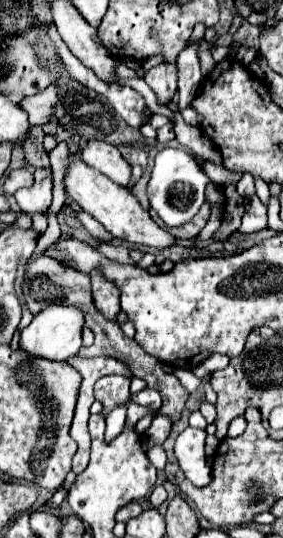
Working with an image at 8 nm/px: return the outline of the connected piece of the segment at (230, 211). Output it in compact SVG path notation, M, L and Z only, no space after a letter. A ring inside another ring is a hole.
M229 185L225 187L225 197L227 197L227 205L225 205L225 215L223 215L223 221L221 221L221 227L217 229L215 237L225 241L229 239L229 235L239 229L241 225L241 217L243 217L243 197L237 193L235 185Z

